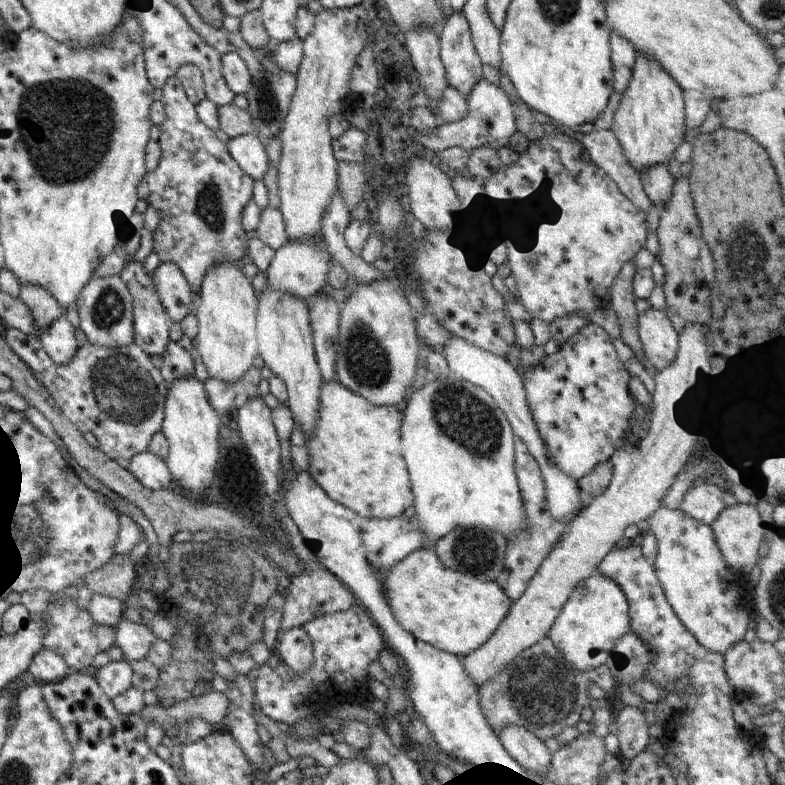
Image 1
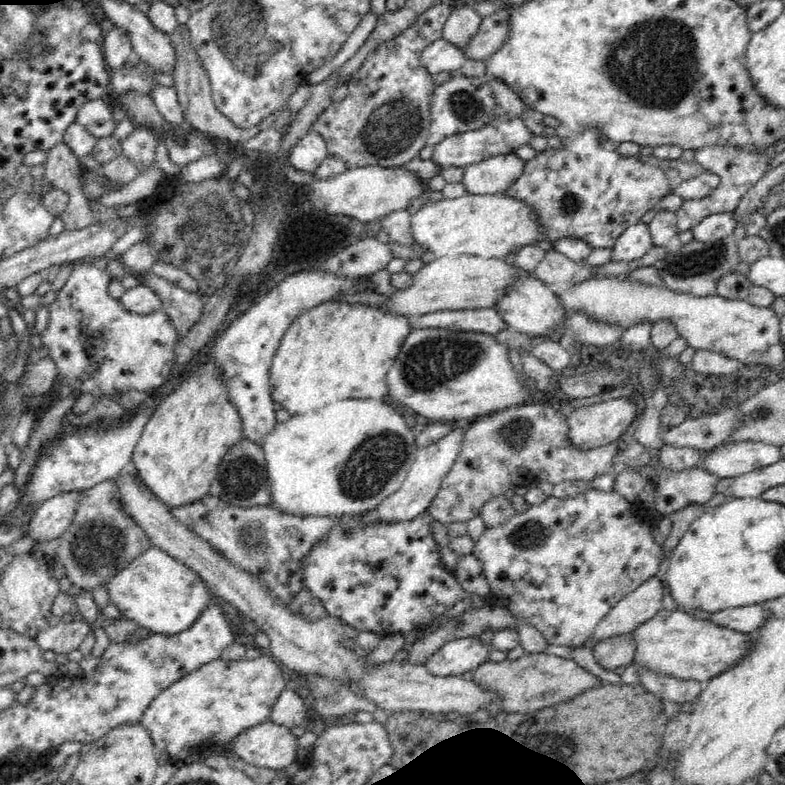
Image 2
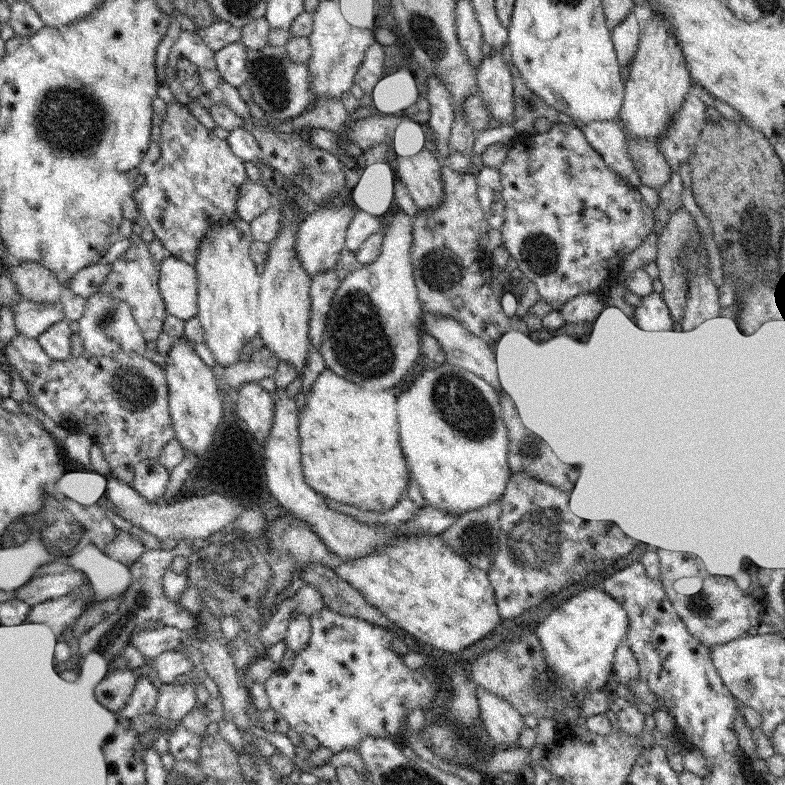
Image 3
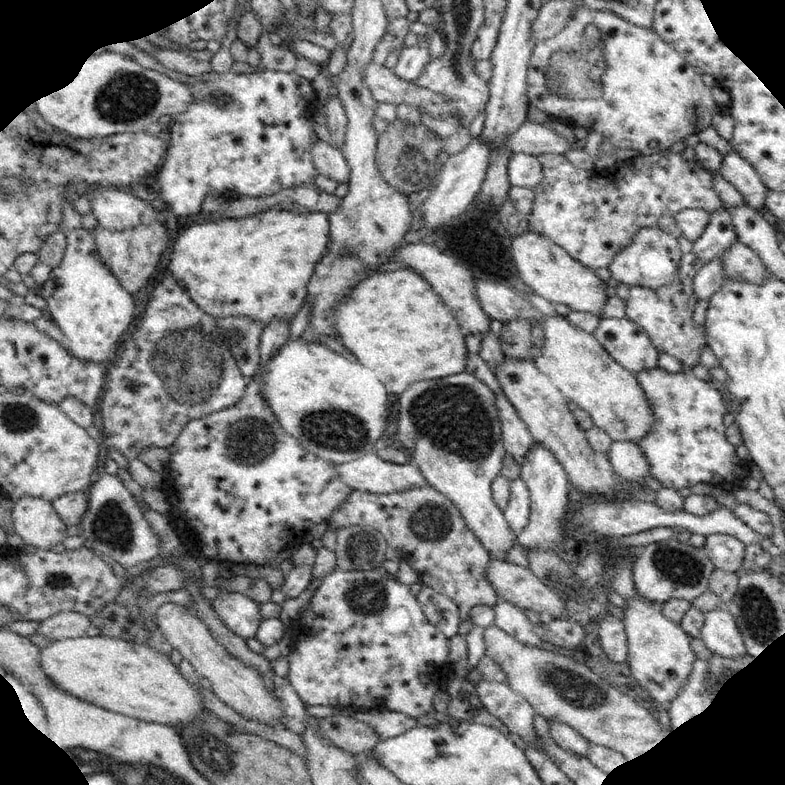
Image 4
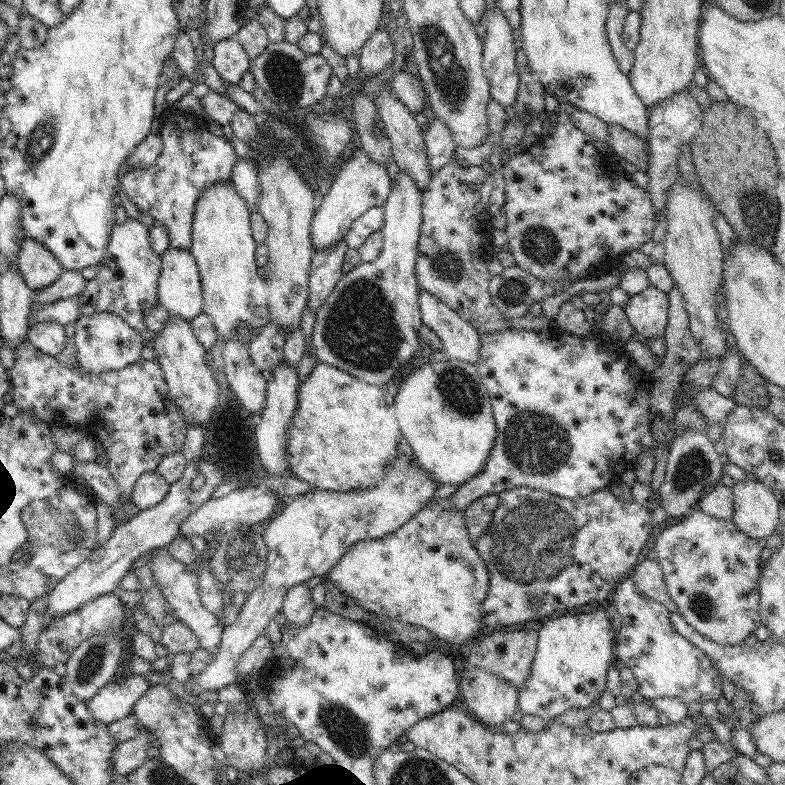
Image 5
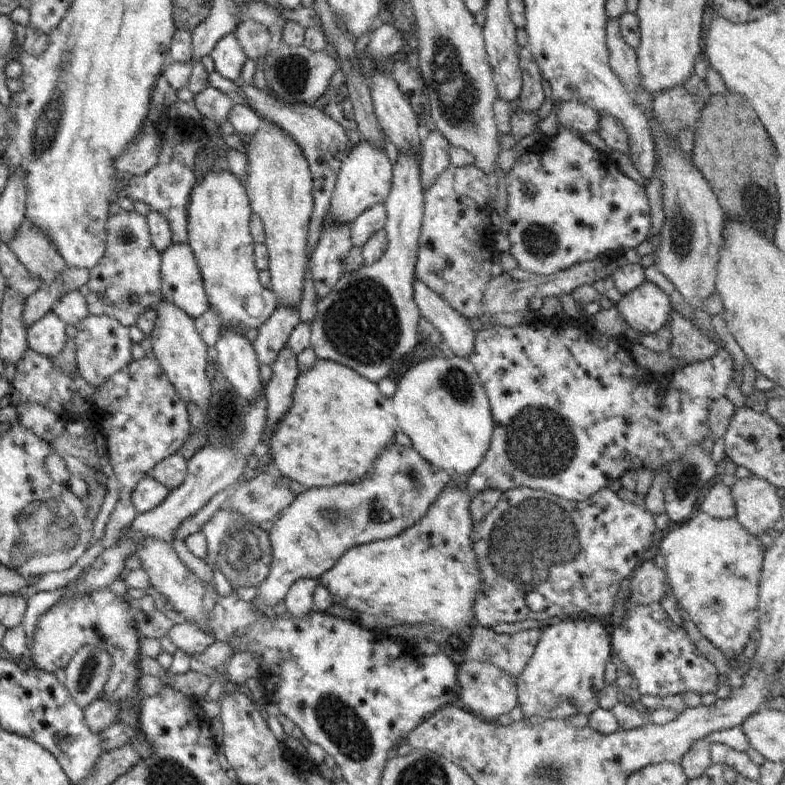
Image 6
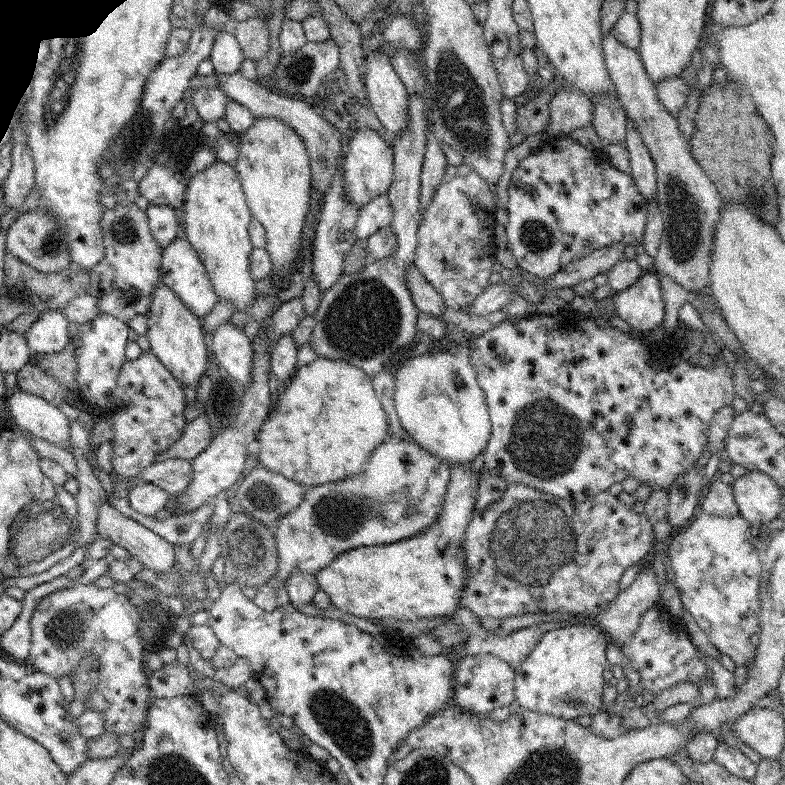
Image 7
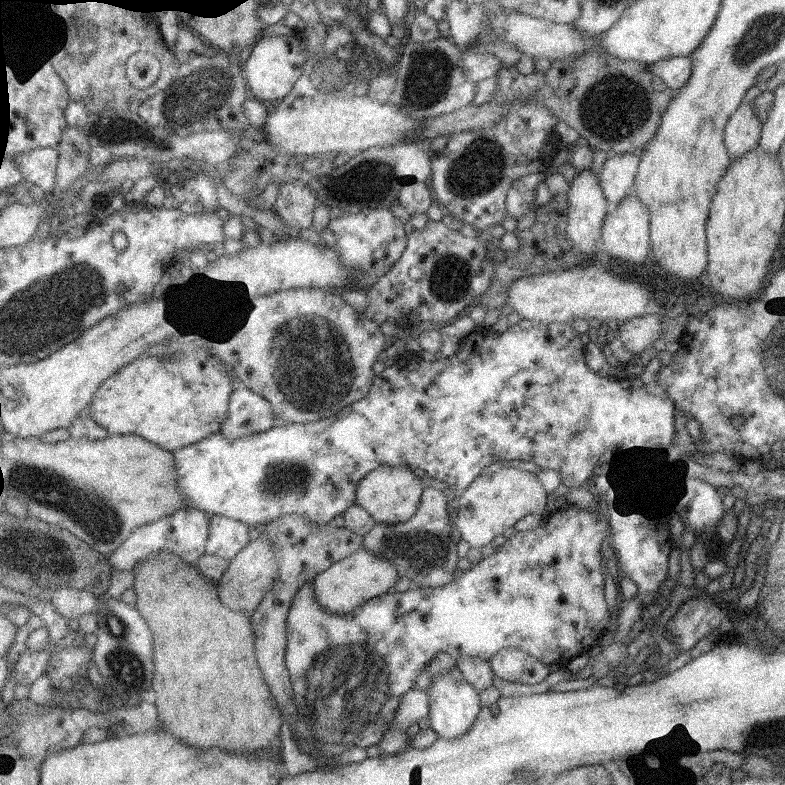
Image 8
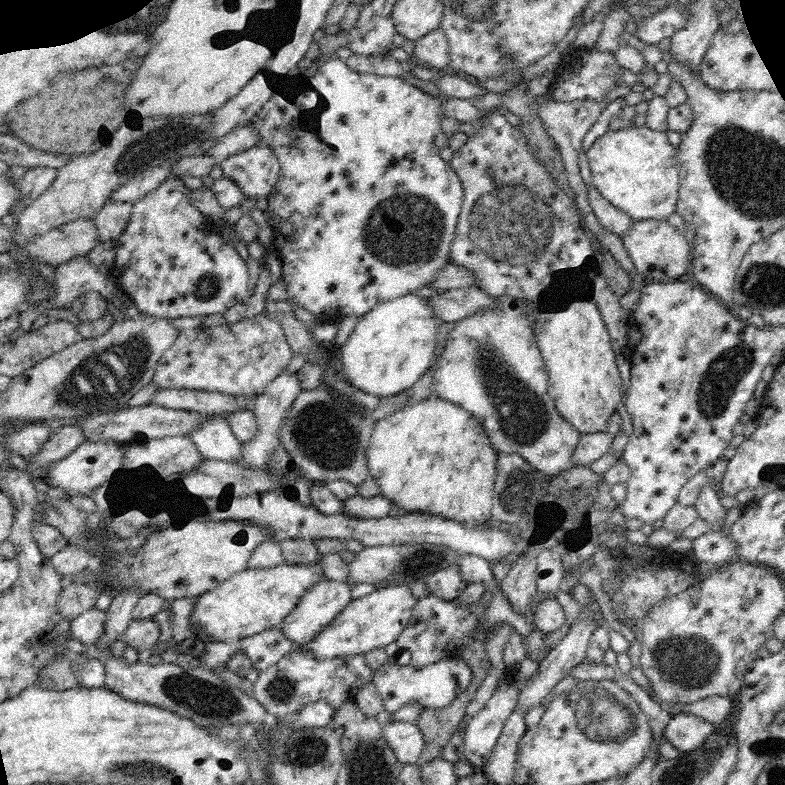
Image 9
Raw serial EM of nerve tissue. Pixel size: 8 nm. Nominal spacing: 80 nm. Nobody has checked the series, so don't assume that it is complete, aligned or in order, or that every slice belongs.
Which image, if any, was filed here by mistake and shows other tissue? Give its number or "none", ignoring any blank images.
8

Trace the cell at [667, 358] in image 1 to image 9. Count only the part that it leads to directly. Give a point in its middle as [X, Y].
[255, 169]

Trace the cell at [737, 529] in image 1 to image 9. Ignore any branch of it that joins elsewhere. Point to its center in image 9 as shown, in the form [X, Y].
[416, 14]

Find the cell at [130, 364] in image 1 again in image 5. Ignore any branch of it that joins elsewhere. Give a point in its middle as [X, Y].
[130, 411]

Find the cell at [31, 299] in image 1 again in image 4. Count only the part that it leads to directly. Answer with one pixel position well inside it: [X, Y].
[740, 263]

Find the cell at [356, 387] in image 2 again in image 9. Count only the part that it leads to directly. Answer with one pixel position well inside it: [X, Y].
[432, 456]

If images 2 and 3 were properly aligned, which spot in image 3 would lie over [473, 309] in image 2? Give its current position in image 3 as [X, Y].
[310, 311]

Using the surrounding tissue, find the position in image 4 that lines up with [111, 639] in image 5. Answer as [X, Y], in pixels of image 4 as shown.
[459, 24]

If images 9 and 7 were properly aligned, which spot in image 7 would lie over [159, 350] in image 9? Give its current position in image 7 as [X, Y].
[480, 172]

